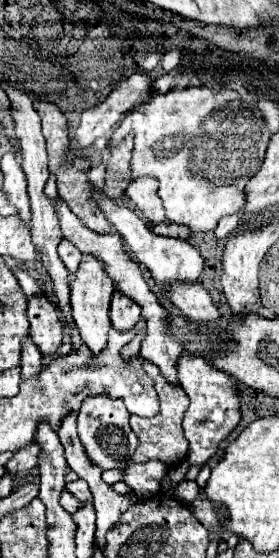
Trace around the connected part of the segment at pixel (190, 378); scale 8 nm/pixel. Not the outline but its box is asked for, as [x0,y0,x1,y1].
[178,352,240,464]

